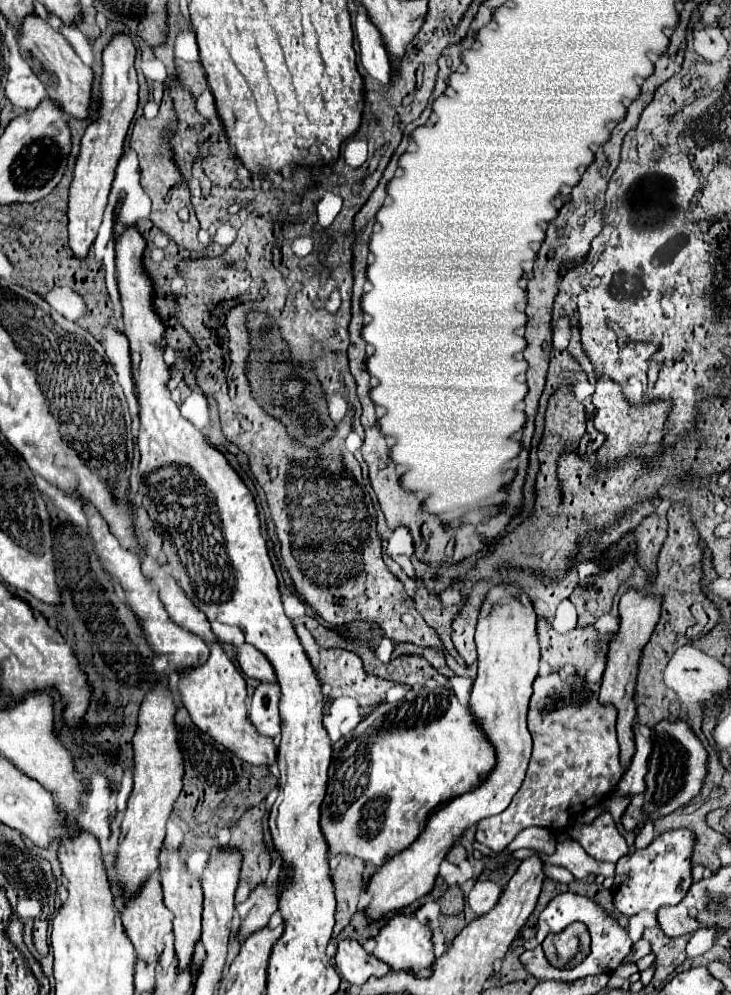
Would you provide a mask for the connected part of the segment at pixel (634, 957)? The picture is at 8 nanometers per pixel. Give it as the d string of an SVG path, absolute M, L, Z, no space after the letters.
M640 938L636 944L634 944L634 950L632 950L632 954L626 958L626 960L632 960L632 962L638 962L642 956L646 956L650 952L650 942L648 940L644 940L644 938Z

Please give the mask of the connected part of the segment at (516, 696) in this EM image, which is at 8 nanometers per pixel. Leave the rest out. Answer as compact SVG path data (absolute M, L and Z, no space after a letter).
M516 584L492 586L484 598L476 626L478 676L474 680L470 704L476 722L494 744L496 768L490 772L480 788L450 800L440 812L432 814L428 826L420 832L420 836L372 876L370 890L366 890L372 898L366 908L366 916L370 920L378 920L384 914L400 910L426 896L434 886L440 862L444 860L452 844L460 840L462 832L486 816L504 812L512 802L516 790L520 790L522 786L532 752L532 736L526 728L526 710L532 696L532 682L538 674L540 646L532 600L528 594L520 594L516 590L520 590Z

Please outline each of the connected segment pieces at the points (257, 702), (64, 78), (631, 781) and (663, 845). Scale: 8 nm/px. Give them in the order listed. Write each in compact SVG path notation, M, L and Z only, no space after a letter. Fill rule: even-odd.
M260 684L250 702L250 720L256 730L264 736L278 736L280 734L280 688L276 684Z
M26 16L22 24L22 34L18 36L18 46L22 58L30 64L34 74L40 78L40 82L46 86L48 96L56 100L62 110L74 118L88 118L90 112L90 102L92 102L92 82L94 82L94 72L90 66L86 66L74 48L64 40L64 36L52 26L42 20L40 16Z
M634 724L634 740L636 742L636 754L630 762L630 768L626 772L626 776L622 778L622 782L616 786L614 796L622 796L622 794L642 794L644 792L644 776L646 776L646 760L650 754L650 744L639 732L640 725Z
M686 828L662 832L648 848L632 850L628 856L616 862L614 876L614 906L626 914L634 916L640 910L656 912L660 906L678 904L692 884L692 852L694 852L694 832Z

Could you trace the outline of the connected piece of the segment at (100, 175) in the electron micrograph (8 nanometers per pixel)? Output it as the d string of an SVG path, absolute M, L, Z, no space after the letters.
M116 34L104 50L100 112L82 136L80 154L76 158L76 168L74 168L74 178L70 184L68 232L70 232L70 248L78 258L86 258L92 242L96 240L96 234L102 222L102 212L108 202L110 184L114 180L114 170L122 156L124 138L128 134L130 122L138 106L138 82L136 82L134 58L136 58L136 48L126 34Z

